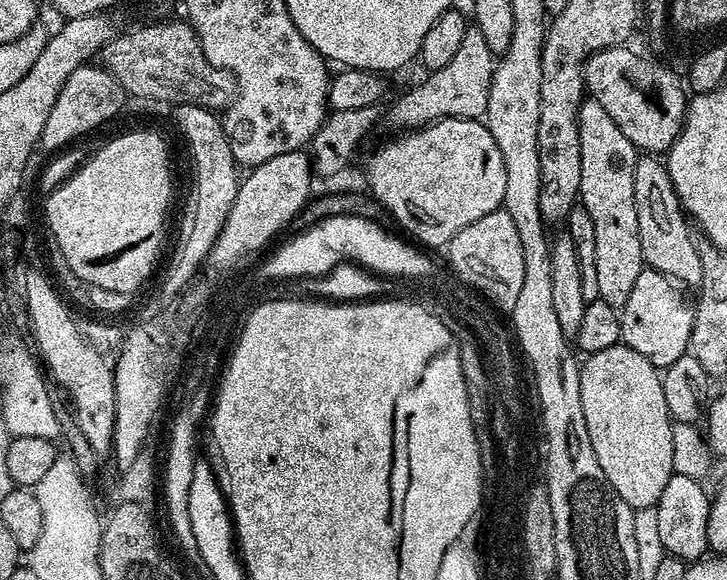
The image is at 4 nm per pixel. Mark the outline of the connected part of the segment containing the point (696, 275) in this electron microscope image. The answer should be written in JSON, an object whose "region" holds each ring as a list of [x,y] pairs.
{"region":[[[644,154],[637,159],[634,170],[634,206],[638,210],[638,238],[642,242],[645,265],[666,274],[681,285],[699,286],[705,283],[700,250],[697,241],[692,241],[692,232],[688,229],[689,217],[680,205],[663,159],[652,154]]]}

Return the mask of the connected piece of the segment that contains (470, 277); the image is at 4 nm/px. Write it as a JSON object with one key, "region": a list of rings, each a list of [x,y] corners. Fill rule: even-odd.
{"region":[[[491,212],[486,214],[486,218],[478,218],[478,222],[470,222],[470,226],[466,226],[466,230],[462,230],[446,246],[447,252],[452,263],[448,263],[451,271],[465,284],[483,293],[497,309],[511,310],[514,302],[518,302],[524,255],[522,242],[518,239],[518,226],[514,226],[508,212]]]}

